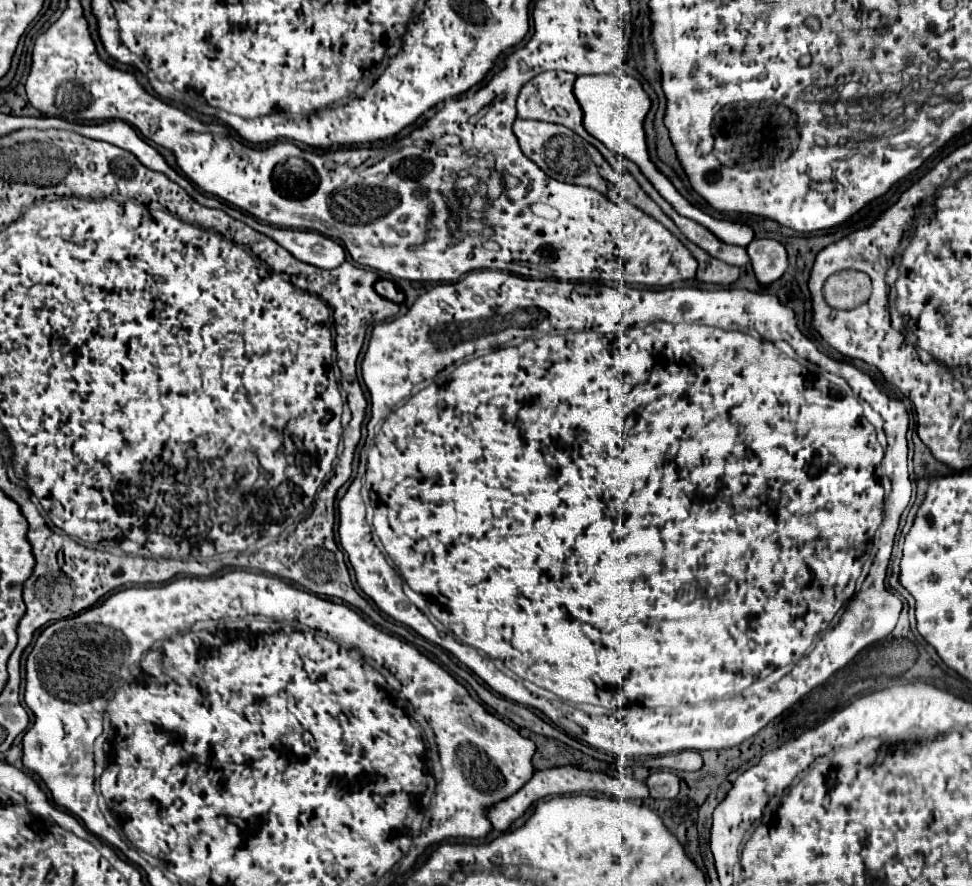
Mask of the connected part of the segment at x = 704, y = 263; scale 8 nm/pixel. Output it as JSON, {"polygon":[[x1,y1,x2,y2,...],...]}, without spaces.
{"polygon":[[669,223,667,229,691,251,691,255,697,259,699,269,697,269,697,279,703,283,717,283,717,285,731,285,733,281,737,281,739,277,739,267,727,265,715,257,711,257,709,253,705,253,703,249,699,249,695,243,691,243,683,233,679,233,679,229]]}

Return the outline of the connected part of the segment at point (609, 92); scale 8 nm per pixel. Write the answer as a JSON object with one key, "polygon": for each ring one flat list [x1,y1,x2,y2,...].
{"polygon":[[583,75,583,77,577,77,573,93,583,109,583,125,587,129,587,133,591,133,595,139,599,139,611,151,637,163,641,173,649,179,649,183,653,183,653,187,657,187,657,191,661,191,661,195,665,195,665,201,669,205,673,205,673,209,679,215,685,215,687,219,693,219,697,223,701,223,703,227,709,227,709,231,713,231,723,243,747,247,753,241,753,229,749,225,735,223,735,221,719,221,719,219,713,219,711,215,703,213,701,209,693,207,687,199,683,199,677,193,677,189,671,185,671,181,651,163,647,145,645,145,645,131,643,131,643,119,651,107,651,101,637,79,621,77,621,75,619,77,617,75]]}

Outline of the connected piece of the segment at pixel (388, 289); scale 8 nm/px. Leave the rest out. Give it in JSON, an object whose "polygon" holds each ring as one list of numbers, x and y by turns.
{"polygon":[[379,279,377,285,375,285,375,291,377,291,381,297,385,297,385,299,389,299,389,301,393,301,393,303,403,303,403,301,405,301,403,291,399,291,393,281]]}

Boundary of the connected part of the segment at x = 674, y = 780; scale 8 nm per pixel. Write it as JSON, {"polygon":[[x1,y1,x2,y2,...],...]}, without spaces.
{"polygon":[[671,771,651,773,645,783,653,799,673,799,679,793,679,777]]}

